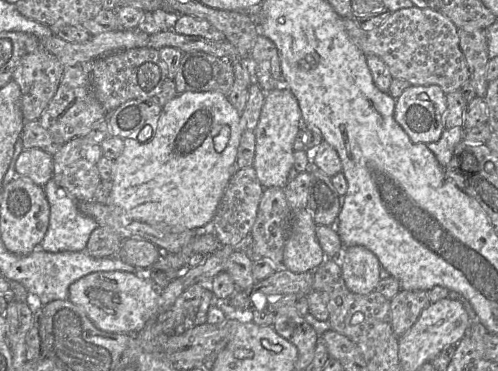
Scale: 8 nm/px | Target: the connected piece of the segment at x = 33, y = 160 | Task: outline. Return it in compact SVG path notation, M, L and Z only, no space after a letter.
M24 149L16 160L17 175L44 186L53 176L53 156L38 149Z

